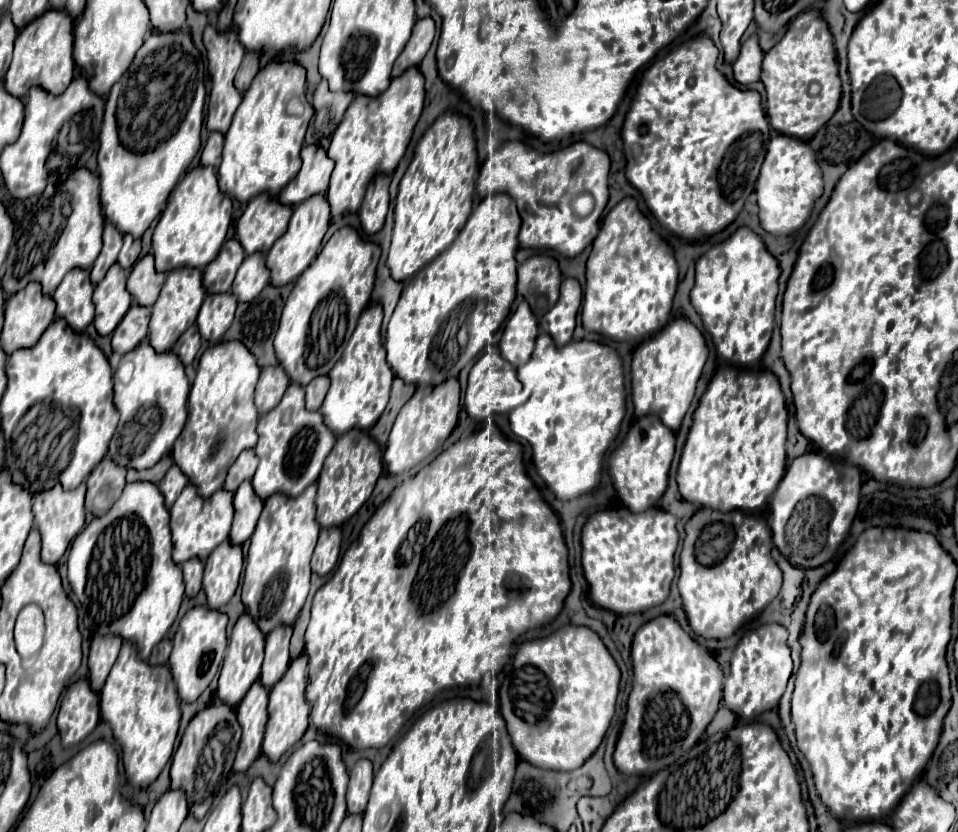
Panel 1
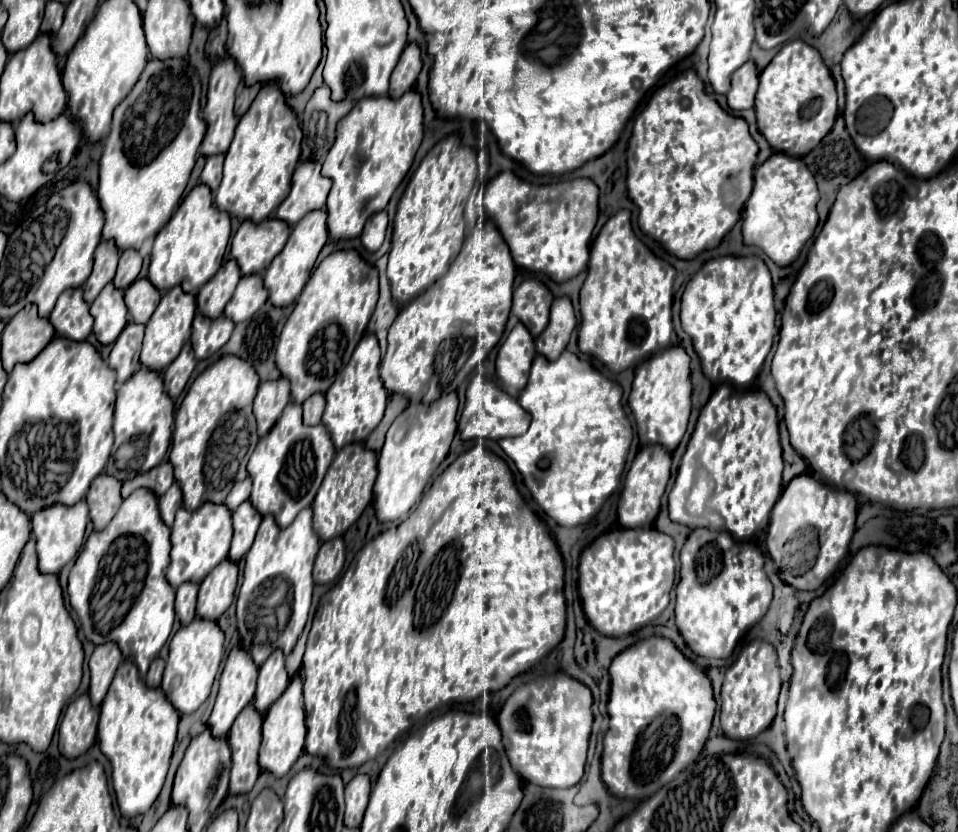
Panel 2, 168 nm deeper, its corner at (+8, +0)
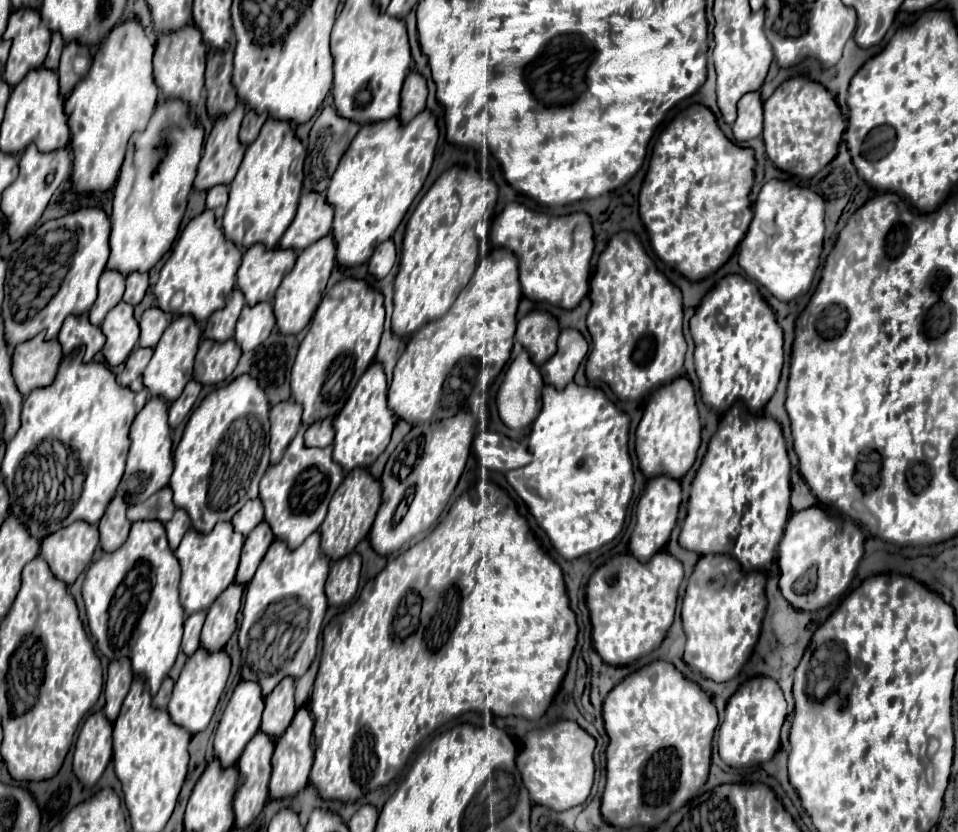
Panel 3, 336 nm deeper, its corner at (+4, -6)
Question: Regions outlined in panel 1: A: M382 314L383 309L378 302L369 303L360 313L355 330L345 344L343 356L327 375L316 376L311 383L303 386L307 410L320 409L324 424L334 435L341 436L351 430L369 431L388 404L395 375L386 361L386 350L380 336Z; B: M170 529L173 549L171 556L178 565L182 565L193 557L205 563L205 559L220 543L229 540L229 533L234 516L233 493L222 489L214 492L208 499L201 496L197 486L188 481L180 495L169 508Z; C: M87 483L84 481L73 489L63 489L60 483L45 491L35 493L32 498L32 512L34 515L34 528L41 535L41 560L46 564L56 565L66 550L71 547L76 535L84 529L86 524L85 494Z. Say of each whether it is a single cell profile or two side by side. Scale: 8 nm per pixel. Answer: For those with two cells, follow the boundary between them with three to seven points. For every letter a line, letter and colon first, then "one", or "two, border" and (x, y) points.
A: two, border (327, 375), (329, 384), (319, 408)
B: one
C: one

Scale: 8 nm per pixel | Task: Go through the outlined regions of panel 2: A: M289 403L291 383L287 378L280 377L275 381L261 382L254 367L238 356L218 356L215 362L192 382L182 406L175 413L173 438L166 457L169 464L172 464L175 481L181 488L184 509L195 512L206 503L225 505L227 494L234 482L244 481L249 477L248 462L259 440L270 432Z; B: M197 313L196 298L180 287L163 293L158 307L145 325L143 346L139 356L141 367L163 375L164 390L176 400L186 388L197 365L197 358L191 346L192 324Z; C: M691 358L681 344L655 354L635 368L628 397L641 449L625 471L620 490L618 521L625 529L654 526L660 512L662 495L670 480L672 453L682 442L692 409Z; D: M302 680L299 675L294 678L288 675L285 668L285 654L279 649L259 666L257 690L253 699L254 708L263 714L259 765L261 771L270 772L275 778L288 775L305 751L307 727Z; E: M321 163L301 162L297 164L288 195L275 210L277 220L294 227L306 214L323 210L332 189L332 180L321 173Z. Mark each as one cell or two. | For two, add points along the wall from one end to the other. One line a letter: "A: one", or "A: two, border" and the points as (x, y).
A: two, border (261, 382), (257, 387), (252, 404), (256, 429), (261, 436)
B: two, border (189, 342), (180, 349), (179, 353), (162, 374)
C: two, border (641, 447), (657, 443), (671, 454)
D: two, border (291, 678), (283, 692), (265, 712), (265, 715)
E: one

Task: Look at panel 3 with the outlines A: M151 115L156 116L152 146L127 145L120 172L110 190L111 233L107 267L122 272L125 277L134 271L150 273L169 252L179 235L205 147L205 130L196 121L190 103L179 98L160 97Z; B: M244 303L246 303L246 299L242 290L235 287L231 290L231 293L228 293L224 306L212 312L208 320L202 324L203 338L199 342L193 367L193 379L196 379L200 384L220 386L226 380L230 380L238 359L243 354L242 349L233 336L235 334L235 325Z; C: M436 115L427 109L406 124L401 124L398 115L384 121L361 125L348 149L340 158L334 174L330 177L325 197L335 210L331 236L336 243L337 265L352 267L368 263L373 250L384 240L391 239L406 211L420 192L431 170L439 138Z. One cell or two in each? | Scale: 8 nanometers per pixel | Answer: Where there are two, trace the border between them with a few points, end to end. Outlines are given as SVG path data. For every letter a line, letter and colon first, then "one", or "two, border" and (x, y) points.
A: one
B: two, border (233, 337), (224, 341), (217, 341), (207, 337), (203, 338)
C: one

